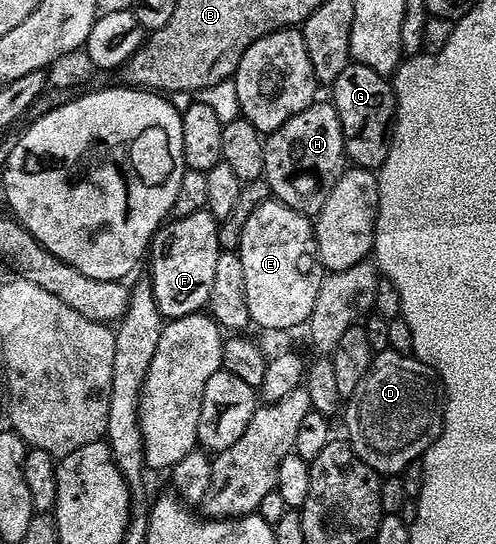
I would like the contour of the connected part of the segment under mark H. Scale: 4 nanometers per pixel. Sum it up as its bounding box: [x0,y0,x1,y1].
[263,101,347,217]

